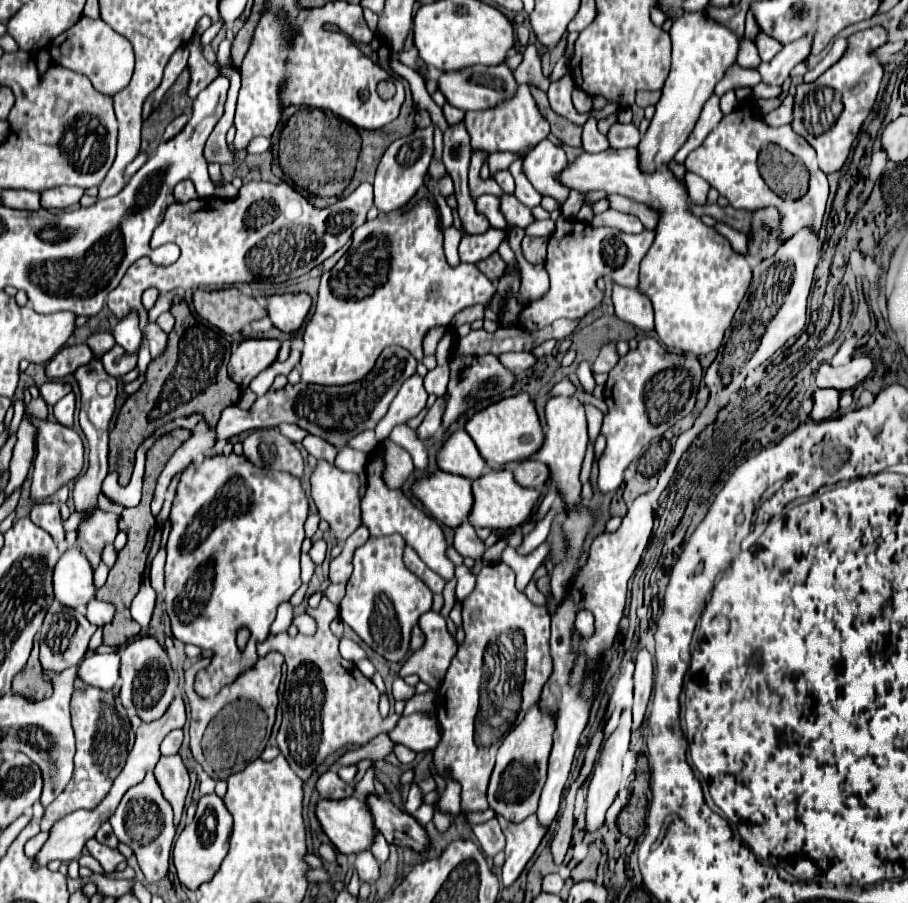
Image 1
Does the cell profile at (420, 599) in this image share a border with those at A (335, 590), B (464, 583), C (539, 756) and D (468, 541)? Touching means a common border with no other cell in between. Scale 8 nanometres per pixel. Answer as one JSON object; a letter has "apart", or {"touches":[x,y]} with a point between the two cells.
{"A":{"touches":[344,596]},"B":"apart","C":"apart","D":"apart"}

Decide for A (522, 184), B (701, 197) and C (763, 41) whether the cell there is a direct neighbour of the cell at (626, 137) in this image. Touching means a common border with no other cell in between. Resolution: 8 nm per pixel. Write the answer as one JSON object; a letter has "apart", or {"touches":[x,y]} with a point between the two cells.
{"A":"apart","B":"apart","C":"apart"}

